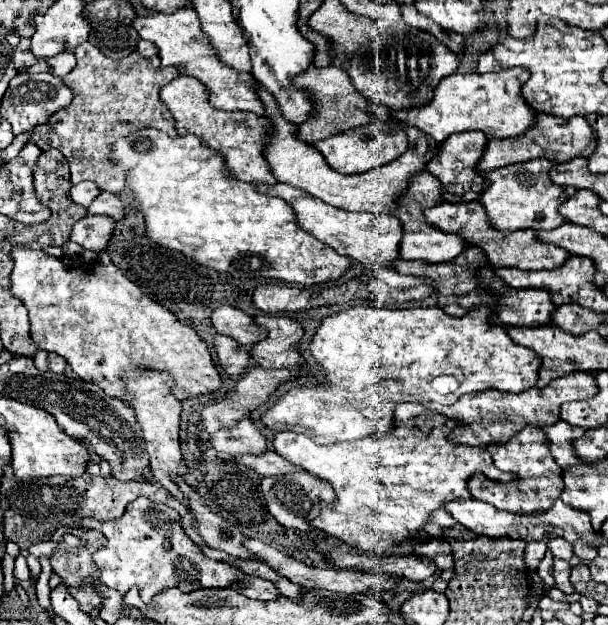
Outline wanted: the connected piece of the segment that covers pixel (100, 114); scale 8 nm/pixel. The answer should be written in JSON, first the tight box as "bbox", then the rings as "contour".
{"bbox":[31,42,181,194],"contour":[[[89,42],[75,48],[77,66],[63,78],[73,90],[73,102],[49,118],[49,122],[33,130],[31,142],[41,150],[57,148],[65,154],[71,166],[71,182],[79,184],[83,180],[95,182],[101,190],[119,194],[125,188],[127,168],[111,164],[111,146],[141,128],[157,128],[169,136],[177,136],[171,112],[159,98],[159,90],[181,76],[175,68],[163,68],[159,56],[143,58],[133,52],[127,58],[115,62],[103,56]]]}

